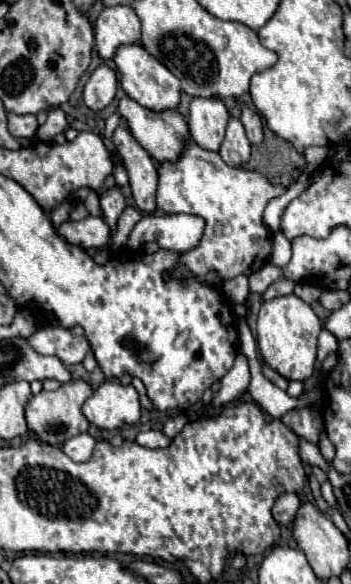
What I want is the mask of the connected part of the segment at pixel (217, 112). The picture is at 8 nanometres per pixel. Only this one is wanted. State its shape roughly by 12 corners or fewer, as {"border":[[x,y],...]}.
{"border":[[192,98],[190,138],[216,152],[230,114],[220,98]]}

